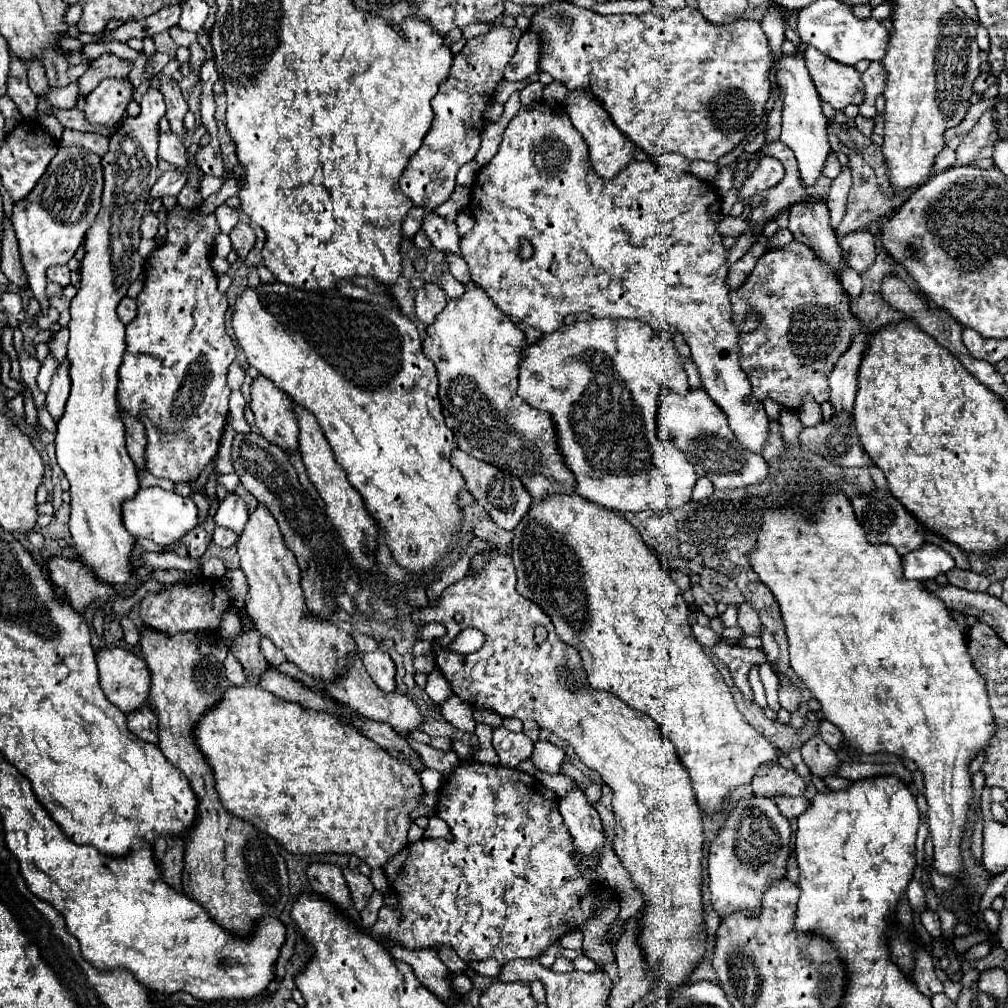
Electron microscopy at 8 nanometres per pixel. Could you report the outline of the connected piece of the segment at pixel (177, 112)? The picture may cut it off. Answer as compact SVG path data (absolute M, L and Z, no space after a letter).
M156 73L156 79L160 81L160 91L162 91L164 101L166 101L166 107L168 107L166 117L168 117L168 121L170 121L170 129L172 129L178 137L184 137L184 133L188 133L186 127L184 127L184 123L182 123L182 119L184 119L184 115L186 115L186 111L188 111L186 99L184 99L178 83L176 83L172 77L162 75L162 73Z

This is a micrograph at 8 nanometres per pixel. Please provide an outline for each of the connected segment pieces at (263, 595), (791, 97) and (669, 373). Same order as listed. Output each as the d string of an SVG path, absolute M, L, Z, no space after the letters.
M258 503L256 511L250 513L250 521L236 547L240 555L240 569L244 571L250 587L246 611L254 619L260 635L268 637L278 649L282 649L286 659L298 665L304 673L326 681L336 679L350 663L348 655L356 651L356 643L350 633L338 629L328 619L316 619L316 615L308 611L300 587L300 567L264 505Z
M796 53L794 57L782 55L776 69L778 85L784 89L784 109L782 109L782 135L780 139L794 151L800 167L800 177L806 187L814 187L818 177L822 175L826 157L830 153L830 141L828 141L828 121L820 109L820 97L818 91L810 79L810 73L806 69L804 57Z
M590 319L590 321L576 321L572 325L562 325L554 333L544 333L542 339L536 345L528 345L524 351L524 359L520 363L520 377L518 377L518 395L530 403L536 409L548 411L552 415L556 433L558 433L558 449L560 455L564 457L566 467L574 473L576 477L576 493L610 509L610 511L620 511L620 513L638 513L638 511L662 511L662 509L672 509L672 507L682 507L684 503L690 501L692 497L692 487L696 483L696 473L694 467L688 463L682 451L676 449L676 445L660 445L660 437L656 435L656 411L658 411L658 397L660 397L660 387L670 385L672 391L684 395L688 391L688 377L682 367L682 359L678 355L671 340L671 334L663 332L661 337L654 335L654 329L628 329L628 321L636 319Z

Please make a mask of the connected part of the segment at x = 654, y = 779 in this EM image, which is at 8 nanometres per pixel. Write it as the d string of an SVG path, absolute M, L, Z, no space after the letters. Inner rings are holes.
M488 549L480 551L486 557L486 563L480 573L466 573L464 579L446 587L442 595L432 601L428 607L416 609L410 615L410 621L416 625L426 623L442 623L446 627L446 635L436 639L434 655L436 667L448 679L450 689L462 701L472 707L490 709L496 715L514 717L520 721L532 719L540 729L556 733L564 741L568 741L576 755L590 769L598 771L602 781L612 789L612 811L616 817L616 841L614 851L620 857L622 865L628 869L632 881L644 895L644 909L640 919L640 945L646 953L646 961L650 967L660 969L660 985L668 991L686 985L688 975L694 971L698 961L706 951L706 925L704 925L704 909L702 909L702 813L696 803L696 795L690 785L690 777L686 767L680 763L672 741L666 735L660 735L660 727L644 713L630 709L616 695L606 691L596 691L586 681L586 671L582 667L580 653L576 647L564 643L556 631L548 615L544 611L524 599L516 591L516 573L512 565L512 557L498 551ZM544 625L548 629L548 639L544 643L534 641L534 627ZM466 627L480 629L486 635L482 649L460 655L452 651L444 651L444 645L450 643L450 633L460 633Z

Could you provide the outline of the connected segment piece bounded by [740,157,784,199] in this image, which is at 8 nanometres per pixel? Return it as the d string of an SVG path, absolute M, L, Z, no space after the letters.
M762 157L756 171L752 173L752 177L744 181L740 193L742 193L744 199L748 199L756 191L764 191L764 189L770 189L770 187L778 185L782 181L782 177L784 177L782 163L774 157Z

